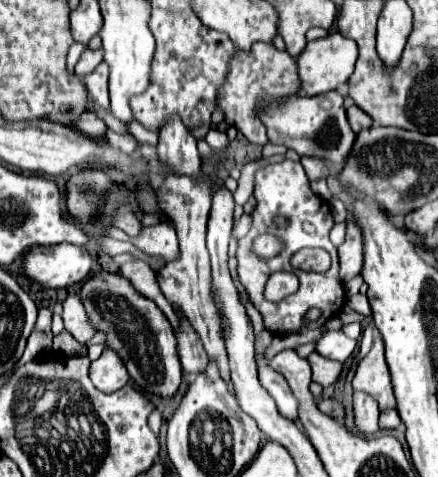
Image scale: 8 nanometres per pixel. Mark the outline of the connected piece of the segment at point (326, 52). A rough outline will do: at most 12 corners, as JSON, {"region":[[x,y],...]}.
{"region":[[339,32],[297,56],[301,92],[339,88],[353,74],[357,44]]}

